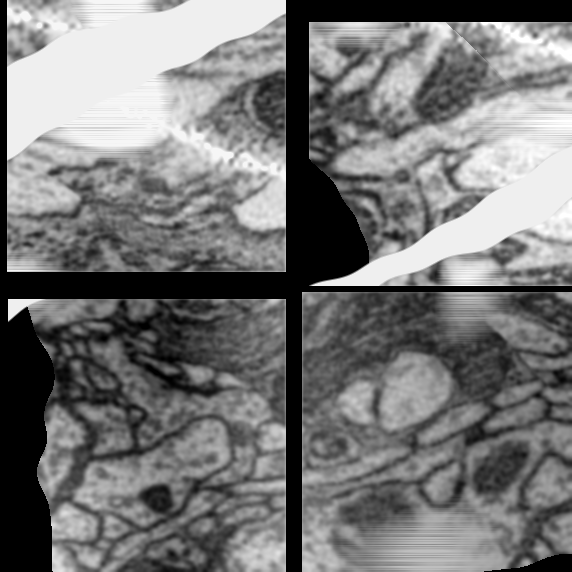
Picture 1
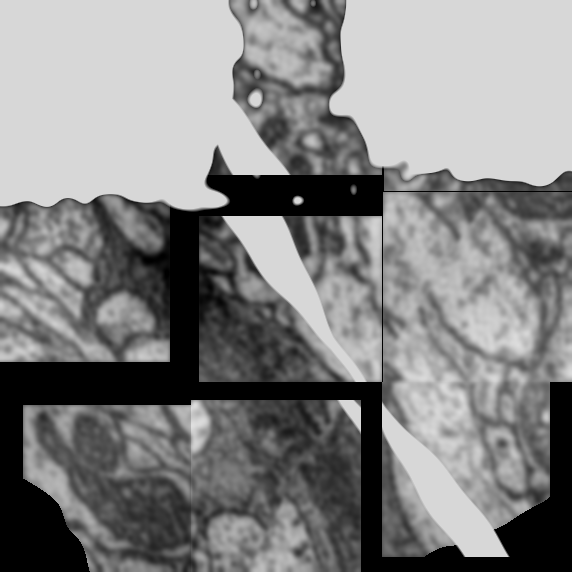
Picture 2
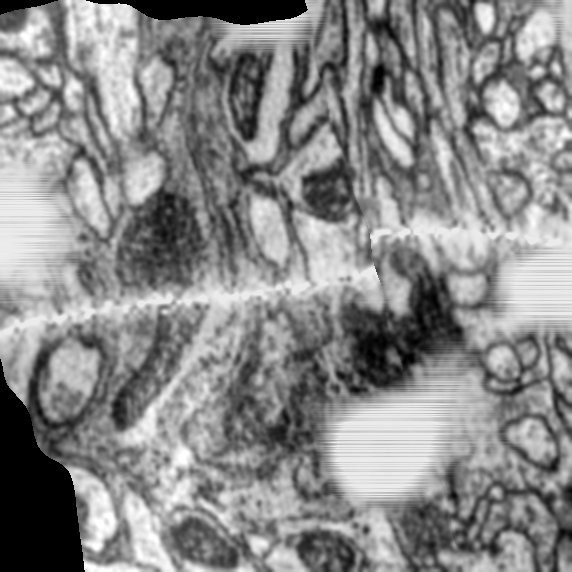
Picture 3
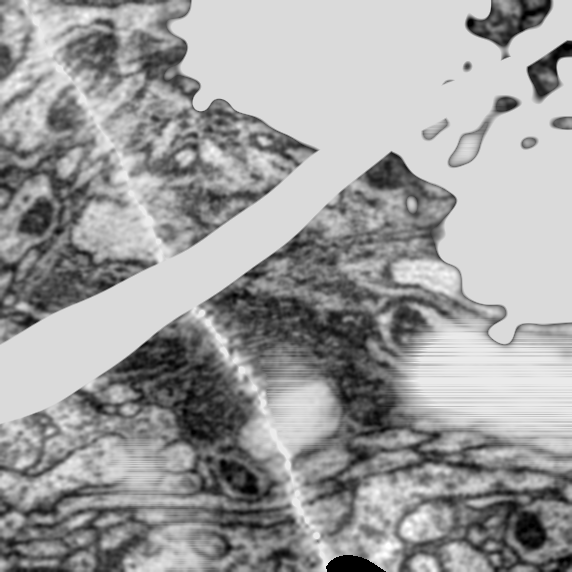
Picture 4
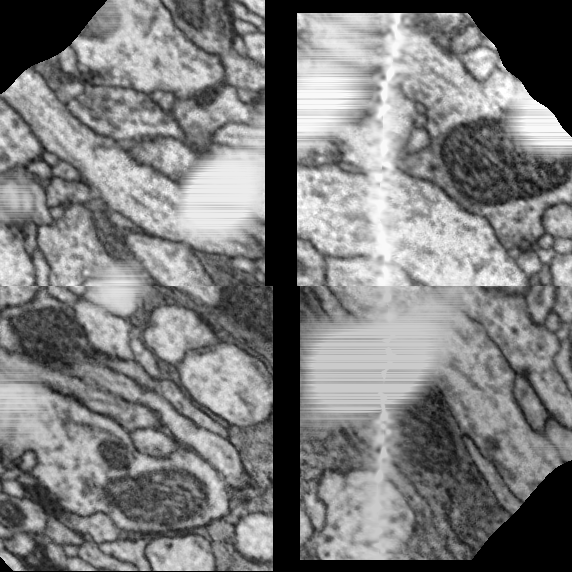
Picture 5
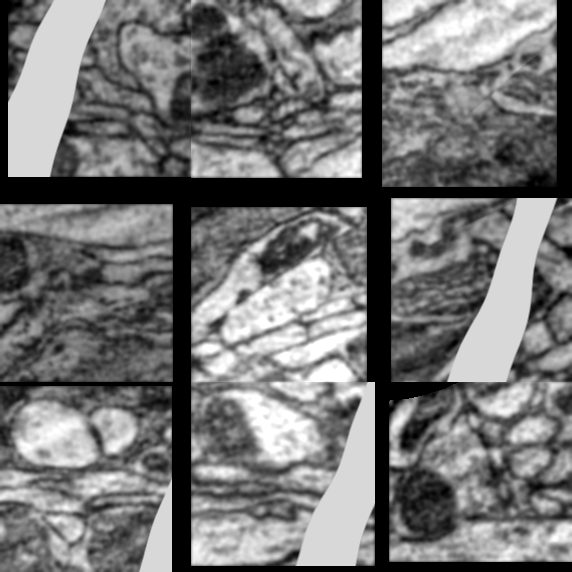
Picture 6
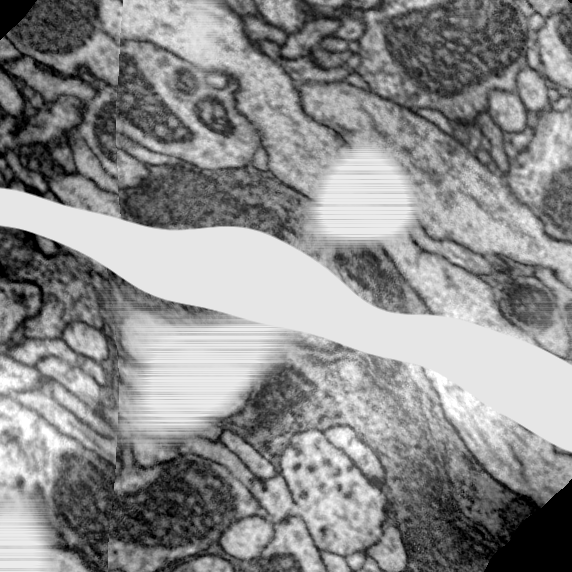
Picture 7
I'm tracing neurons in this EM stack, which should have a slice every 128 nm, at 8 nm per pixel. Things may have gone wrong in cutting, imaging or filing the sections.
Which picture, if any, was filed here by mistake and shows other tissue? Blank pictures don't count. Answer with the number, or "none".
none

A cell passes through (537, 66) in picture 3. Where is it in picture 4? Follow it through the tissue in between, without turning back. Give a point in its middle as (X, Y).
(426, 566)

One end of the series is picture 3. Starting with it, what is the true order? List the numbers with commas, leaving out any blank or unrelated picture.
3, 4, 1, 6, 7, 2, 5

